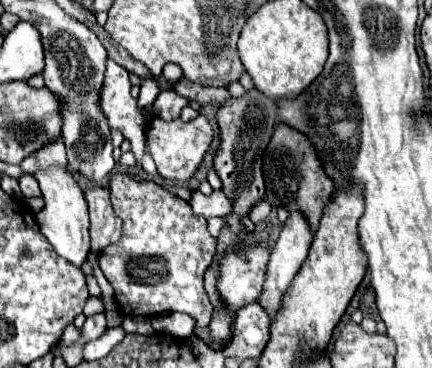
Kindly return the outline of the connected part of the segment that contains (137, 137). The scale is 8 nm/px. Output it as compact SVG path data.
M108 60L100 104L110 126L118 128L124 138L130 140L136 162L140 164L144 154L144 110L140 110L136 100L130 96L130 88L132 84L128 72L116 62Z

